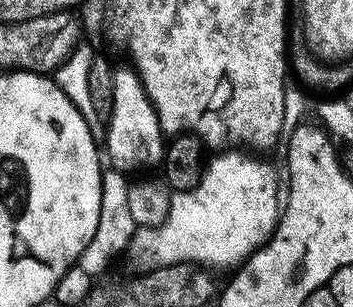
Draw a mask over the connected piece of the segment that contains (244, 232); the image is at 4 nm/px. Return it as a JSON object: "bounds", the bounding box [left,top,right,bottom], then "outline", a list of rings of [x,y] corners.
{"bounds":[128,152,280,268],"outline":[[[242,152],[219,154],[222,154],[219,158],[209,159],[200,184],[191,190],[177,191],[171,202],[172,191],[165,181],[153,182],[152,179],[146,178],[143,182],[130,182],[128,208],[132,208],[132,220],[139,227],[150,226],[147,230],[139,229],[128,245],[128,254],[131,254],[142,268],[183,264],[197,264],[202,268],[234,268],[247,261],[250,255],[267,241],[268,236],[274,233],[274,227],[280,217],[280,190],[278,194],[273,170],[262,162],[245,158],[242,155],[245,153]]]}

